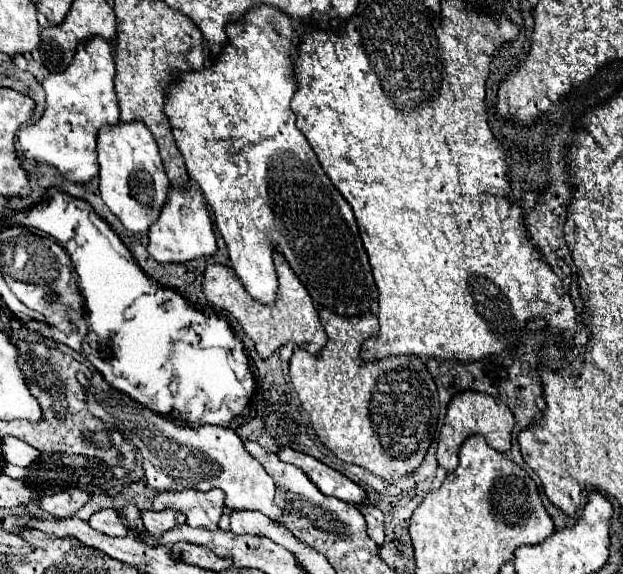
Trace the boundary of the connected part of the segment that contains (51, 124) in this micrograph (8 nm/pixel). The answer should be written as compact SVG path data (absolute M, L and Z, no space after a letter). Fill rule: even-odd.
M98 36L82 42L66 72L52 74L42 82L46 92L46 110L38 122L28 124L18 132L22 154L36 162L58 168L66 180L76 184L86 184L96 178L98 130L102 126L116 126L120 122L114 76L116 66L110 42Z

